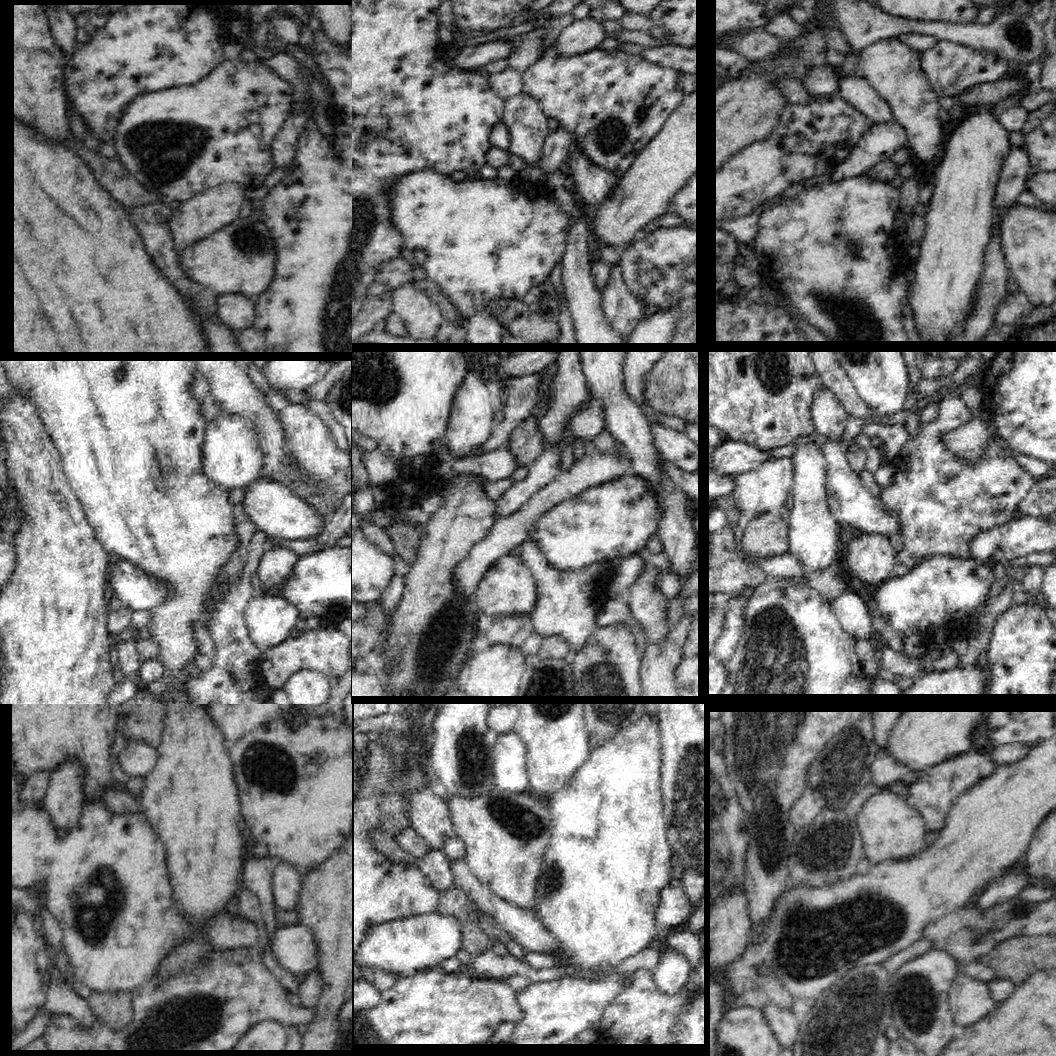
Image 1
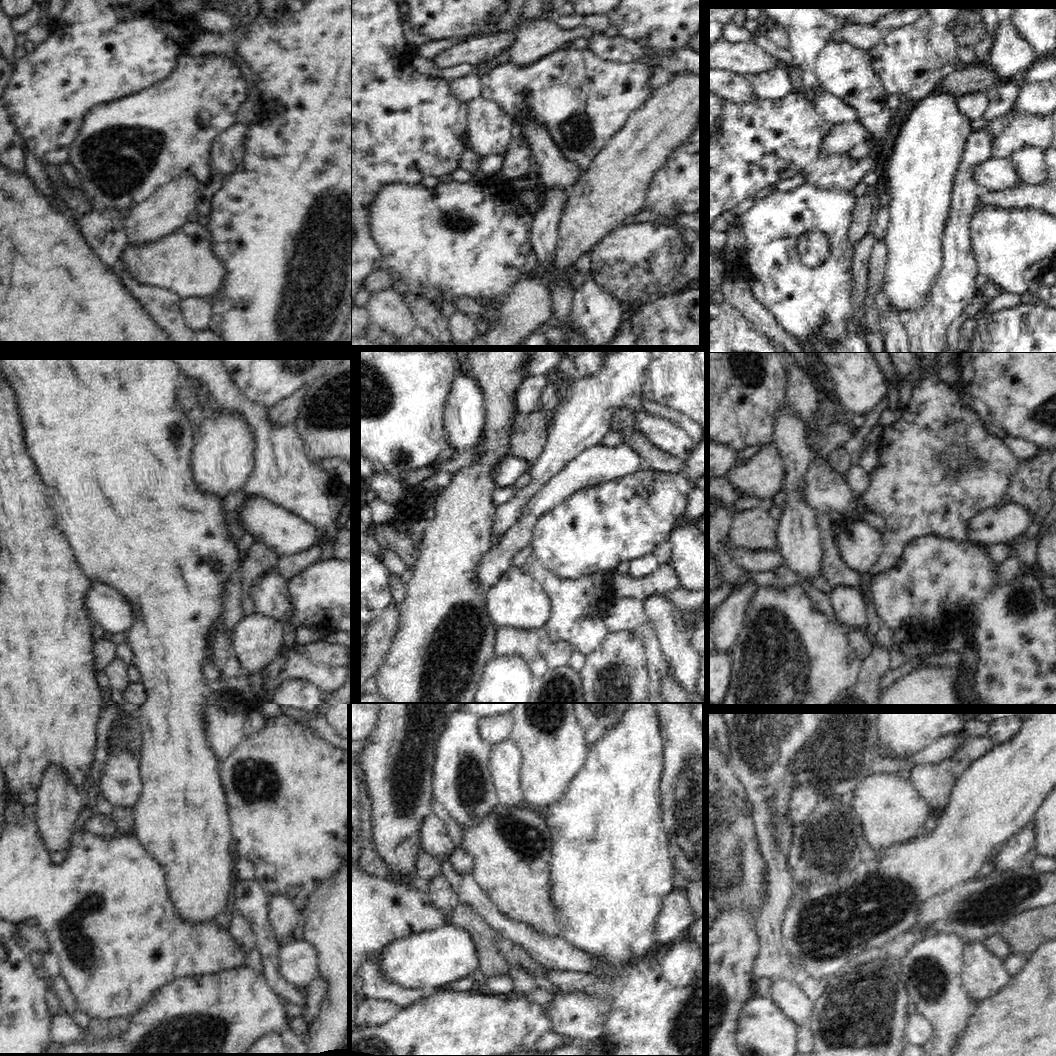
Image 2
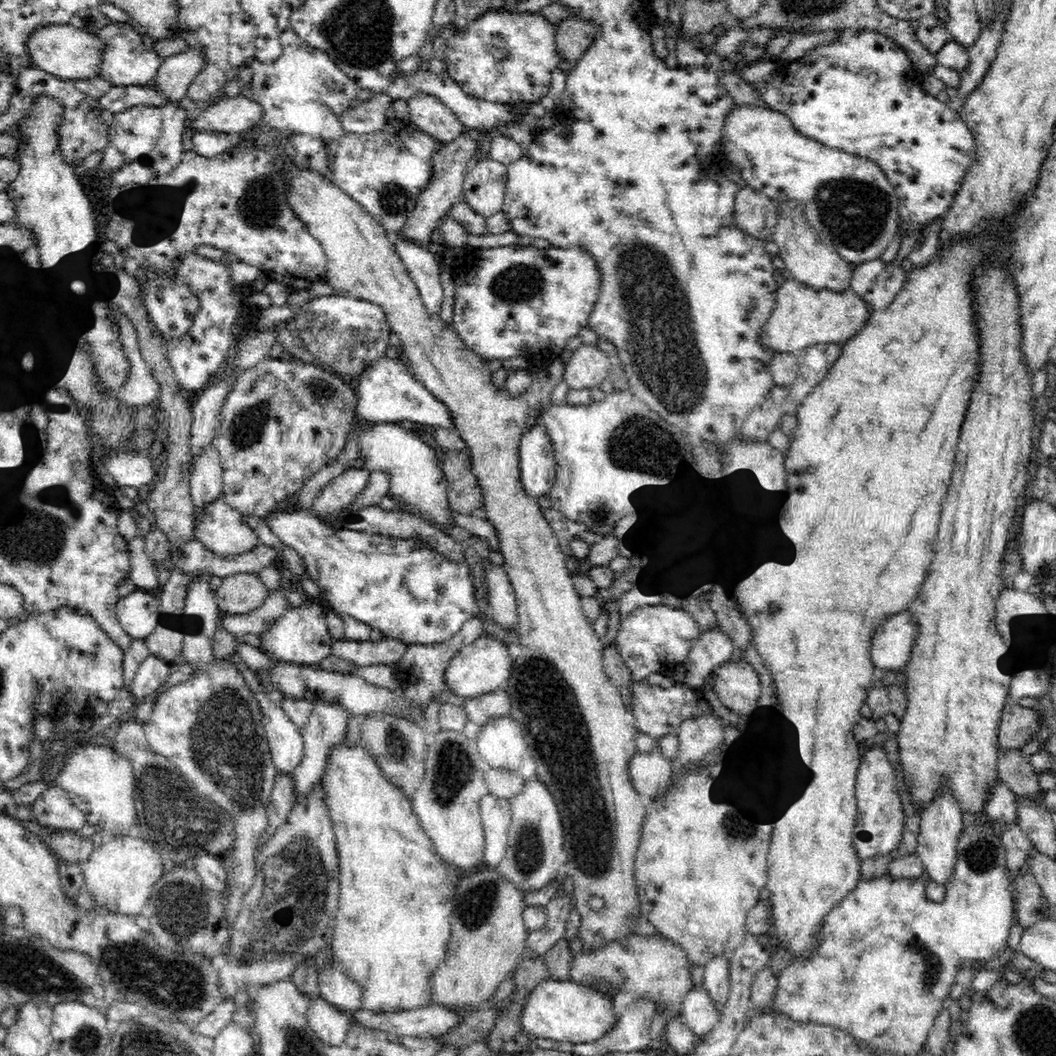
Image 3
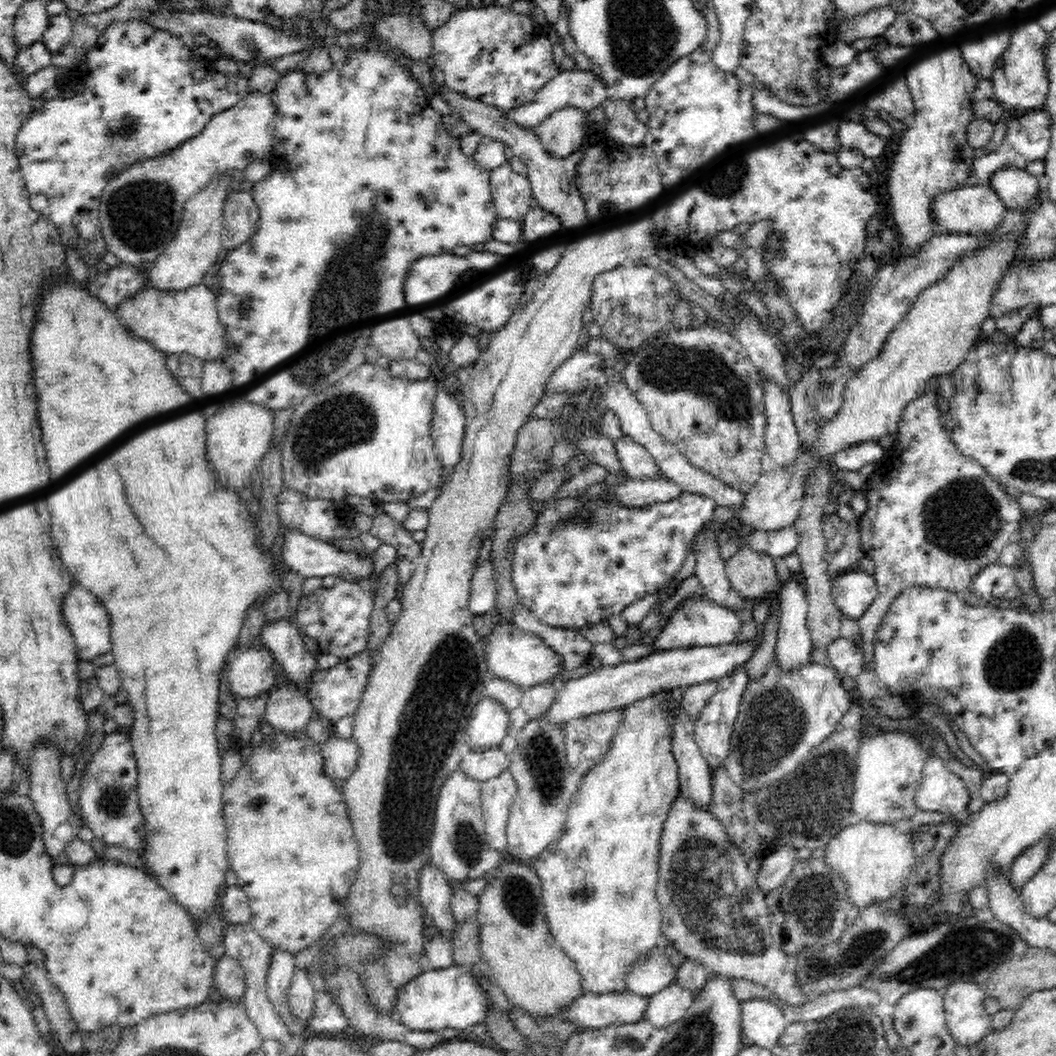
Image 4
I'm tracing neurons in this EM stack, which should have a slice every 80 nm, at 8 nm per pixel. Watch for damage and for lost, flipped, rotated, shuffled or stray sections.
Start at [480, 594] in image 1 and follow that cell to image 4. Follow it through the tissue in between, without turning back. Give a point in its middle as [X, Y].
[511, 654]

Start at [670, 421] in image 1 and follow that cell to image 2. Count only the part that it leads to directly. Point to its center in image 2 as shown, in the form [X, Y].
[582, 422]

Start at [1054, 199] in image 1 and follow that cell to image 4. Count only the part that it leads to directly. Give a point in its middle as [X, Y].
[971, 210]

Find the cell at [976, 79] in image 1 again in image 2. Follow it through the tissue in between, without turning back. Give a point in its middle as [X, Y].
[911, 55]

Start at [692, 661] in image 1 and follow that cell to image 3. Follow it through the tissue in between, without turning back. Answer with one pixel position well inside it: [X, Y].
[284, 739]

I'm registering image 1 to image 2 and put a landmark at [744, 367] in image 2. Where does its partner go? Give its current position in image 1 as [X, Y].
[766, 370]

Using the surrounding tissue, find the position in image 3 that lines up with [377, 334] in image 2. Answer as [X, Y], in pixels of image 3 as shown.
[600, 393]

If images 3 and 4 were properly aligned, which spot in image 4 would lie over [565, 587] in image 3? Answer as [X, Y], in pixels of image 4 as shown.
[424, 565]

